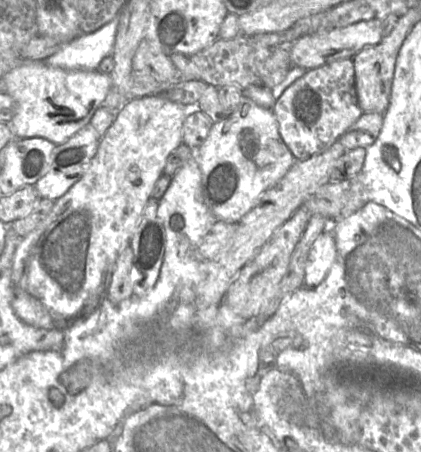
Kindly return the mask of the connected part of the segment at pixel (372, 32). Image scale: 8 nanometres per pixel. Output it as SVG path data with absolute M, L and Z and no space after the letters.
M379 19L359 21L341 28L318 30L303 35L289 47L292 66L311 70L336 60L353 58L360 50L378 44L382 38L382 20Z

